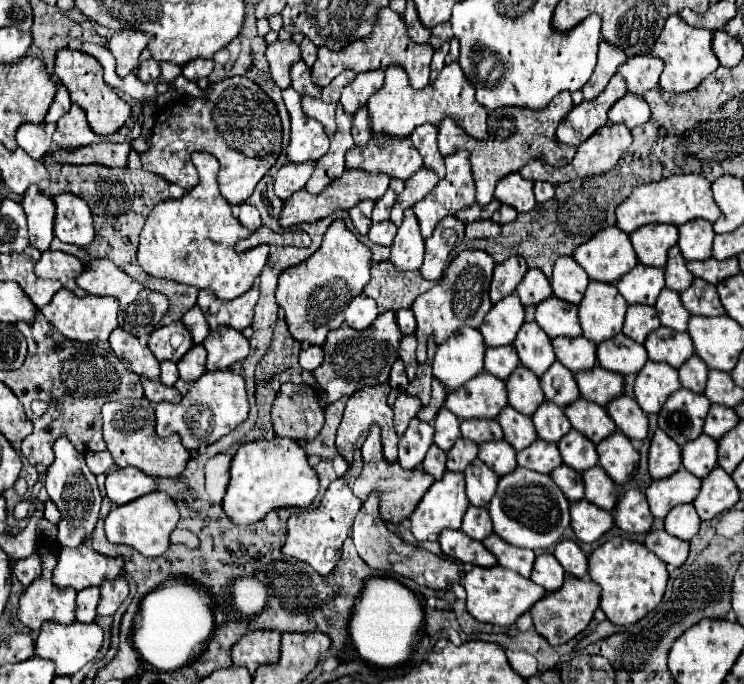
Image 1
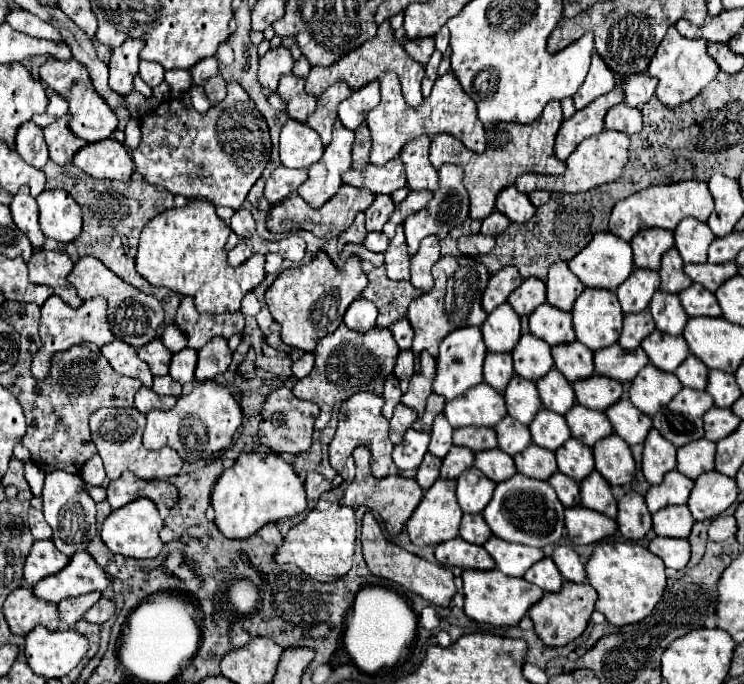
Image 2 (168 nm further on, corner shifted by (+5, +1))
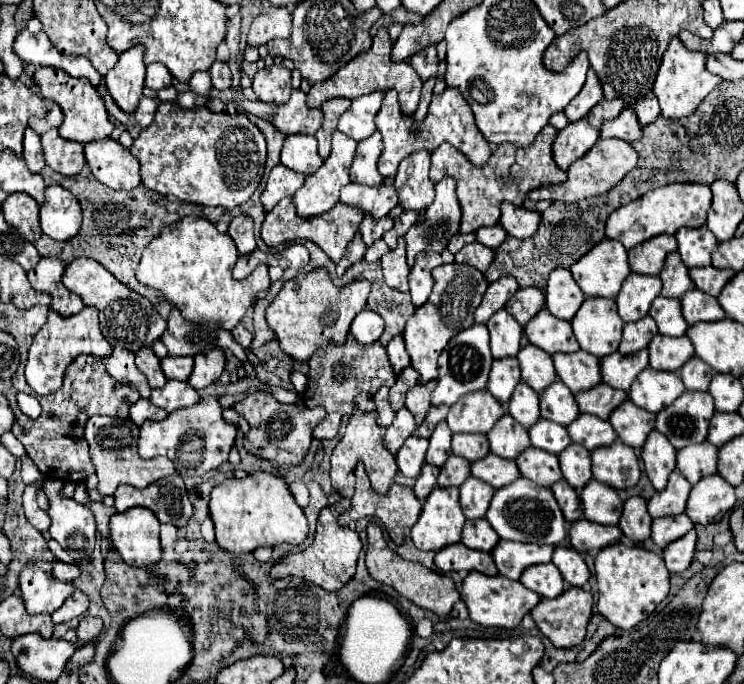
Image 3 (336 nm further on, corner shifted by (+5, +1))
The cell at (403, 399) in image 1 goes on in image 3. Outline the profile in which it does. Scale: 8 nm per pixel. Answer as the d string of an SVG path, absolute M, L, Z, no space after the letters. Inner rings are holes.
M401 408L401 410L395 414L395 420L393 420L393 424L387 428L385 438L383 438L383 442L385 442L385 446L389 448L391 454L397 454L397 450L403 446L403 442L413 434L415 426L417 426L417 424L415 424L415 418L413 418L413 414L409 414L409 410Z

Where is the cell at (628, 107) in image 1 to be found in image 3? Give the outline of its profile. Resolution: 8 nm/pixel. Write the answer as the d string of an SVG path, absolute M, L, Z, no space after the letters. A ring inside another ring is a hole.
M623 108L621 114L601 126L601 138L621 138L625 142L635 142L641 138L641 124L631 108Z

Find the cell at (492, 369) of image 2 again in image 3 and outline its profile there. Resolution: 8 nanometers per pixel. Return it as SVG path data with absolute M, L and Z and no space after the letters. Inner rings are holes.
M501 358L501 360L495 360L491 366L487 390L499 402L507 402L519 380L521 380L521 374L519 374L517 358Z

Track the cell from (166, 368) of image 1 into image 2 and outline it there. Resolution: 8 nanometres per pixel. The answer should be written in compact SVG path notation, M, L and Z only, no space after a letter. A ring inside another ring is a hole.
M161 376L161 378L153 380L153 390L159 396L175 396L175 398L179 398L181 396L181 388L183 386L173 382L173 378L169 378L169 376Z

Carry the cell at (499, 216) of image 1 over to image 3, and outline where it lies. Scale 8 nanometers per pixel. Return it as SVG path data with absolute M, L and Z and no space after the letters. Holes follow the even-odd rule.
M497 224L497 226L487 226L487 228L481 228L481 230L477 230L477 242L481 242L481 244L485 244L485 246L489 246L489 248L497 248L503 240L505 240L505 228L501 226L501 224Z

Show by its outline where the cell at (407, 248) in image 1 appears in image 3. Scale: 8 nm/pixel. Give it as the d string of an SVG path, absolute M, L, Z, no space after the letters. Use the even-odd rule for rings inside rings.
M401 238L401 242L397 244L395 250L389 250L383 258L381 258L381 268L383 268L383 276L385 282L401 292L409 290L407 284L407 276L409 276L409 266L405 260L405 240Z

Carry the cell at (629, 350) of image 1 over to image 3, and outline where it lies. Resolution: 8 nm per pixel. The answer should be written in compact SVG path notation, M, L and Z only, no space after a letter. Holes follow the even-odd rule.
M641 350L639 354L631 354L631 356L623 356L621 352L615 352L601 358L601 376L605 384L613 388L629 390L637 374L647 366L649 366L647 350Z

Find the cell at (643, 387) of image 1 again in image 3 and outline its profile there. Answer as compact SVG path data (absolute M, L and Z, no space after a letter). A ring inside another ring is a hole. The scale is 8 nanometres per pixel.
M645 368L633 382L629 390L629 398L649 412L659 412L665 406L671 406L681 394L685 386L677 372L657 372Z

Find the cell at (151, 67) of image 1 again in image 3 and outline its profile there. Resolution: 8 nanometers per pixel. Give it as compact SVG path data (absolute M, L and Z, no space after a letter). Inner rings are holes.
M149 64L147 66L145 86L153 88L153 90L159 90L159 88L171 86L171 80L173 80L173 76L169 74L169 70L165 70L165 66L161 66L161 64Z

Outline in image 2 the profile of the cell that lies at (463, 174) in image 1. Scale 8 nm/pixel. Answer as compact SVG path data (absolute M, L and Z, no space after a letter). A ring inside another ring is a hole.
M443 166L439 172L439 188L433 194L433 200L429 202L429 206L425 210L421 210L421 214L413 214L413 218L405 220L405 238L407 238L409 254L413 256L417 252L419 242L425 236L437 236L439 240L443 240L455 226L463 224L467 220L467 216L469 216L469 196L461 182L461 168Z

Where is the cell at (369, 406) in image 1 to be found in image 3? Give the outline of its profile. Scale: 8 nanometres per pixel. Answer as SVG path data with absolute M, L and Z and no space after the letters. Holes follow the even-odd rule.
M353 408L353 414L349 416L349 422L345 428L345 436L339 440L331 456L331 482L335 490L341 490L345 486L347 474L355 470L355 464L359 460L365 464L365 472L371 480L373 490L379 494L385 494L389 490L389 486L393 484L393 476L397 474L397 462L395 462L395 456L389 450L385 450L383 434L385 434L385 428L377 424L377 412L363 412Z

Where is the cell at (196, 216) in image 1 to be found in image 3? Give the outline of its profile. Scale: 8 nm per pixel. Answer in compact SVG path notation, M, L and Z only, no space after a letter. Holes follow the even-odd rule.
M187 216L181 222L167 226L149 246L143 250L143 258L137 266L137 280L165 294L165 298L181 310L183 318L193 324L215 322L225 330L233 330L247 308L253 304L255 292L267 290L271 280L267 266L257 266L249 278L237 282L231 270L239 258L233 238L223 234L203 216Z

